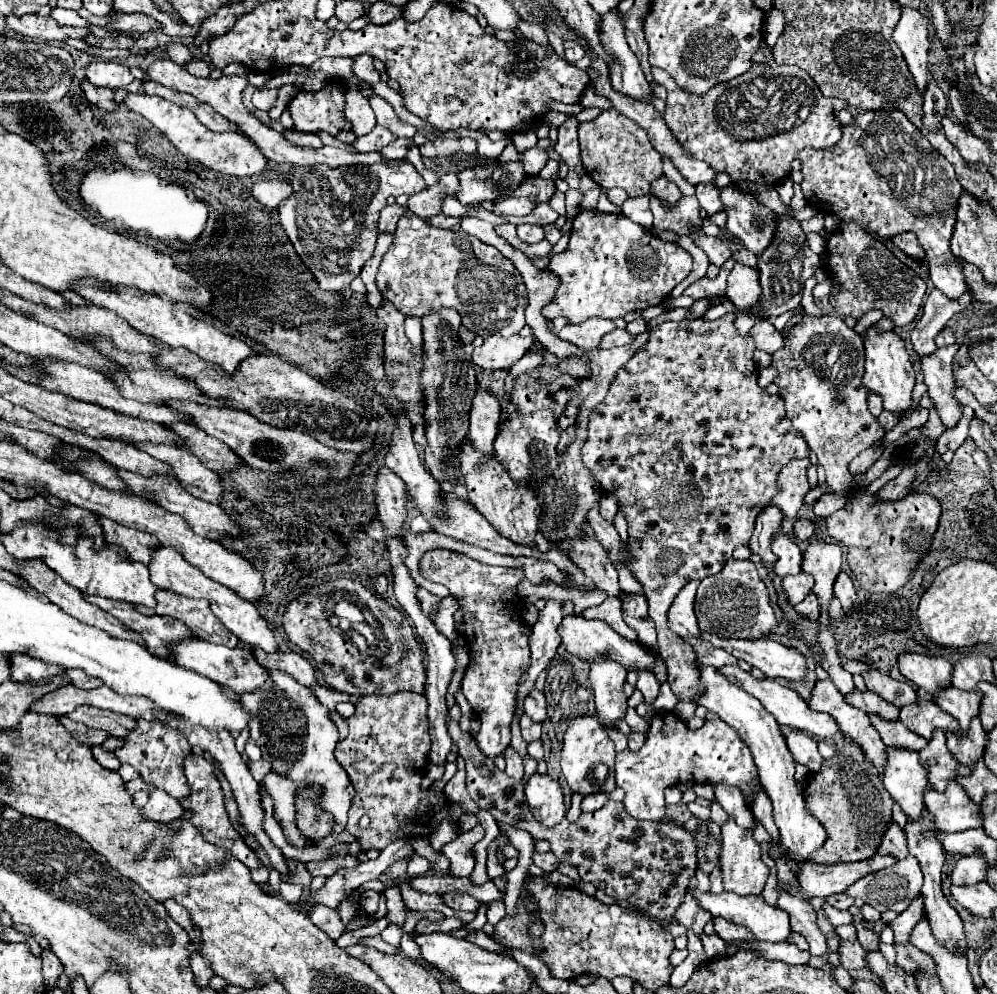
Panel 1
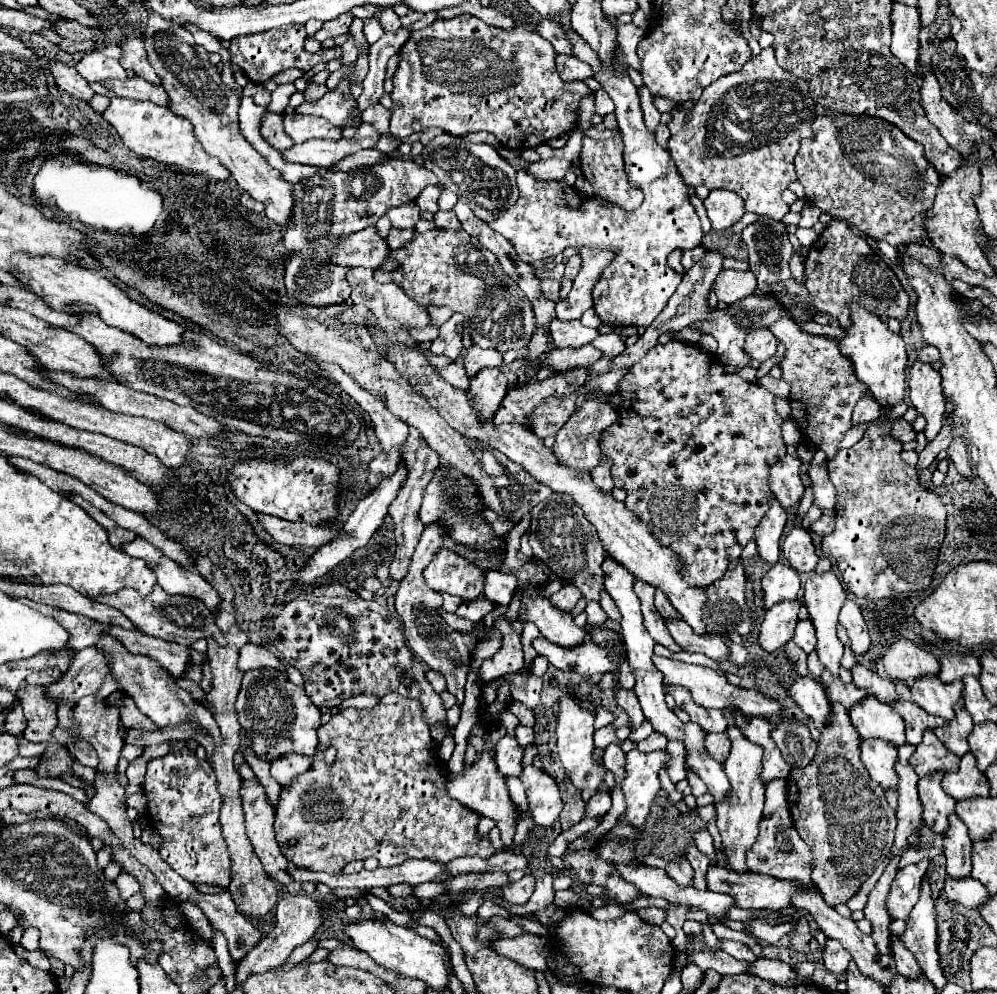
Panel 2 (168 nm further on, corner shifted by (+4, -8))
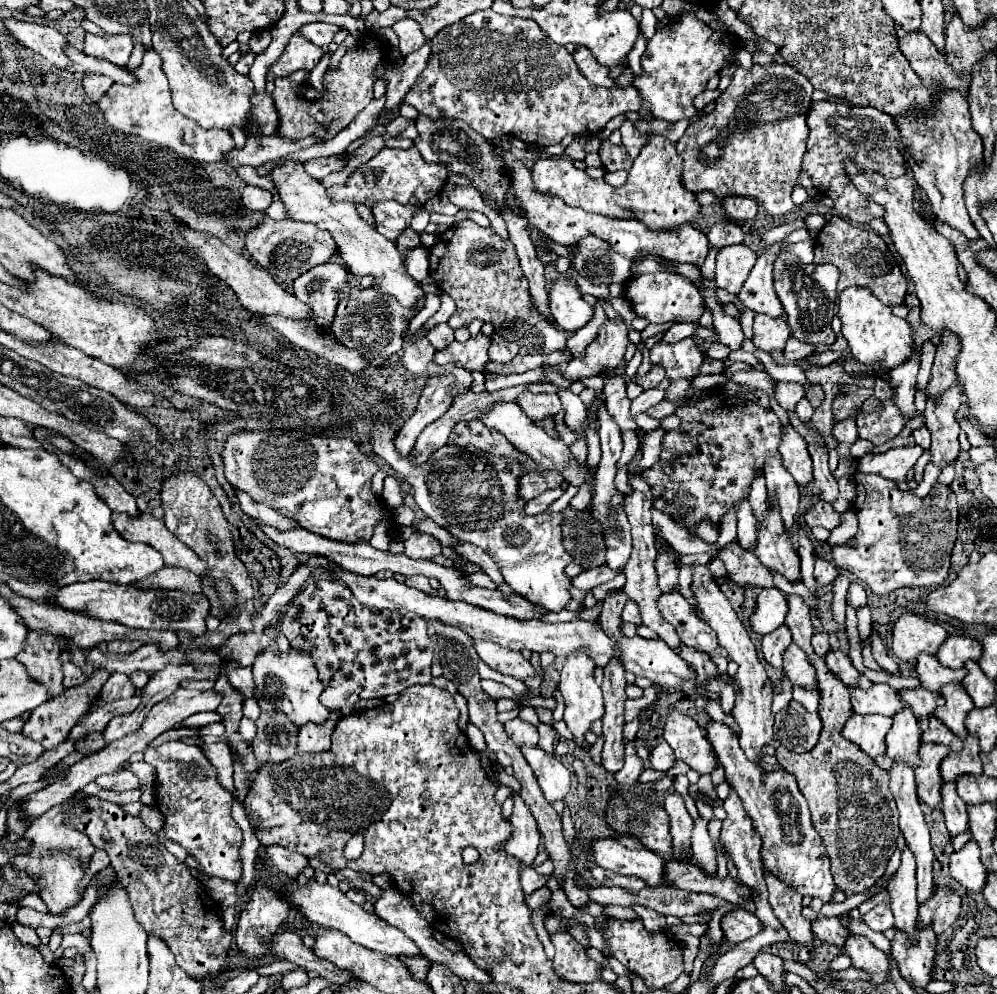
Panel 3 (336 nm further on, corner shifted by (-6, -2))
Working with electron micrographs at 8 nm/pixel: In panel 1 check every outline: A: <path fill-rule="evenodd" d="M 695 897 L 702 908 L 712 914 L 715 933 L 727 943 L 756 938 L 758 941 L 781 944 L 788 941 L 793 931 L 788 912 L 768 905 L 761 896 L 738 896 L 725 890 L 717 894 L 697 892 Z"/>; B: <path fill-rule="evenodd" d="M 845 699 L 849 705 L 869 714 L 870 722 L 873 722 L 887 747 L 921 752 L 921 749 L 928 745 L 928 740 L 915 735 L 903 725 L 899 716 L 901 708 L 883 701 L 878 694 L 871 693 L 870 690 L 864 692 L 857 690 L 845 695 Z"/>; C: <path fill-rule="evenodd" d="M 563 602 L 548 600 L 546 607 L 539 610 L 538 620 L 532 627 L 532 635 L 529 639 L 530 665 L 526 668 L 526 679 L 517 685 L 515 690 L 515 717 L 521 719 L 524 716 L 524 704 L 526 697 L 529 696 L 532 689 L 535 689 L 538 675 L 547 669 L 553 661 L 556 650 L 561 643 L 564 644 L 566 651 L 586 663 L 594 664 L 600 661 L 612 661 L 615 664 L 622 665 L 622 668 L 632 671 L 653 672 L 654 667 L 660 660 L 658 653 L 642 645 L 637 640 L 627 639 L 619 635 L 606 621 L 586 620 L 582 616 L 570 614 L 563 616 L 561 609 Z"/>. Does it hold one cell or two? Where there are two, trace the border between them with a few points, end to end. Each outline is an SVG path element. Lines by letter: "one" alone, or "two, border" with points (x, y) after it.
A: two, border (713, 916), (718, 915), (746, 927), (753, 937)
B: two, border (869, 714), (873, 713), (886, 720), (899, 720)
C: two, border (563, 616), (556, 629), (561, 642)

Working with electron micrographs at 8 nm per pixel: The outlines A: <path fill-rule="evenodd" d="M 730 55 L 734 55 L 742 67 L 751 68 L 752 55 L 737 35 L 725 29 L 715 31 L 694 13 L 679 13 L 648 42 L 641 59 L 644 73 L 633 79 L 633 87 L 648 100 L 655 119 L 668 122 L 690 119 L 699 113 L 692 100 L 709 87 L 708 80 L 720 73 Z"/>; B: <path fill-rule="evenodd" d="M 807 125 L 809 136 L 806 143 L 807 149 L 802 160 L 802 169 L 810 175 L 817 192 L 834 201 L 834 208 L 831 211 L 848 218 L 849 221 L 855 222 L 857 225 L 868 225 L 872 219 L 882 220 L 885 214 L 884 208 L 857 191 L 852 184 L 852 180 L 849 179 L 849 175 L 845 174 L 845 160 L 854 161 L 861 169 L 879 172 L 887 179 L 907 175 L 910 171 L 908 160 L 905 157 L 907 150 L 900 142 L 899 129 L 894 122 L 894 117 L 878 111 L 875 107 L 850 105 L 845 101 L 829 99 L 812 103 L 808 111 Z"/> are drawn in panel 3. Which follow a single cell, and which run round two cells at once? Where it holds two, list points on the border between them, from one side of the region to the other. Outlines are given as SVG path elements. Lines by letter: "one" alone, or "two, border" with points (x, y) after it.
A: one
B: one

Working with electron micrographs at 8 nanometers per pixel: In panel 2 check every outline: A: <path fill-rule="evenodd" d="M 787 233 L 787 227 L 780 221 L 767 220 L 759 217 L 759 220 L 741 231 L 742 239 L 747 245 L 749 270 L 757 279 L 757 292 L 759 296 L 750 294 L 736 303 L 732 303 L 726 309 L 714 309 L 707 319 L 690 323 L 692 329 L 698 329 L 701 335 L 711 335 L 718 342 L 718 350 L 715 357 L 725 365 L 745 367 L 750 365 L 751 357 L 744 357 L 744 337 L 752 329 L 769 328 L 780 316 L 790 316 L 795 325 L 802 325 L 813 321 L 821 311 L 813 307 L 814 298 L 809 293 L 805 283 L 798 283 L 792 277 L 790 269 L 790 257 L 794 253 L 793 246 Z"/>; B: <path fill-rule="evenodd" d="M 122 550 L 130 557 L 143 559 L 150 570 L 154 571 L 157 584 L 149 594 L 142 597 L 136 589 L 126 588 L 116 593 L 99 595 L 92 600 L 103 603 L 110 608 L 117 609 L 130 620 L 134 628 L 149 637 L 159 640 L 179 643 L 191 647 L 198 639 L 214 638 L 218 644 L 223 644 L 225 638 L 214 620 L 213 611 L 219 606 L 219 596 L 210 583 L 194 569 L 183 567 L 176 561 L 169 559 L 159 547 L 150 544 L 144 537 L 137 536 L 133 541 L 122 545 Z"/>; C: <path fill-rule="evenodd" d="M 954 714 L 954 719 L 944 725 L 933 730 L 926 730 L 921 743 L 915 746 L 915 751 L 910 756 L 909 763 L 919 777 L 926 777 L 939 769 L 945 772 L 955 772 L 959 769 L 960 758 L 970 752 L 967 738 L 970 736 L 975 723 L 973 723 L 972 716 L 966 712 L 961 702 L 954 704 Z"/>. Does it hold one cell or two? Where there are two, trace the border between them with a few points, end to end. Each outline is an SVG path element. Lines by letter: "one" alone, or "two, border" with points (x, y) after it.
A: two, border (759, 294), (772, 295), (787, 314)
B: two, border (157, 584), (167, 592), (198, 598), (212, 612)
C: two, border (933, 730), (932, 732), (935, 736), (951, 752), (960, 757)

